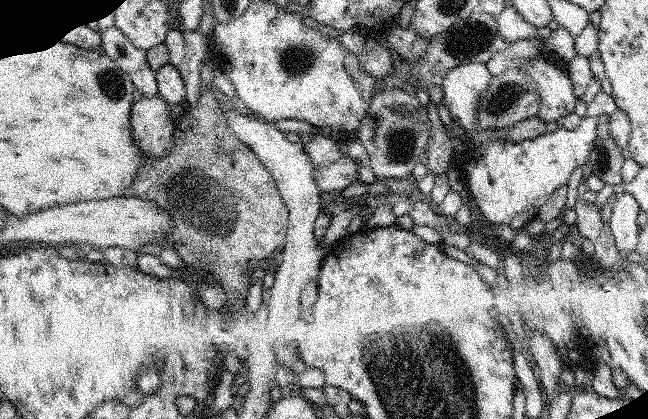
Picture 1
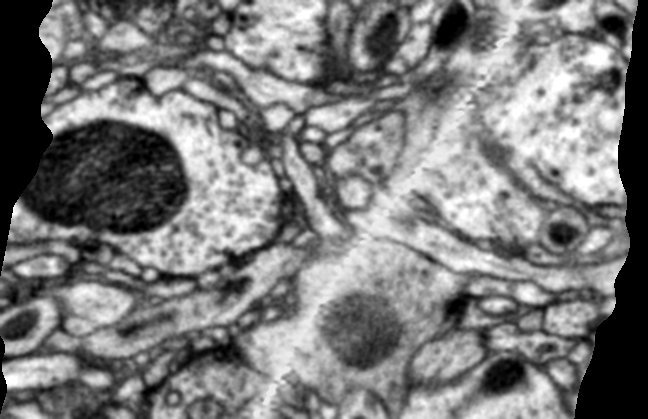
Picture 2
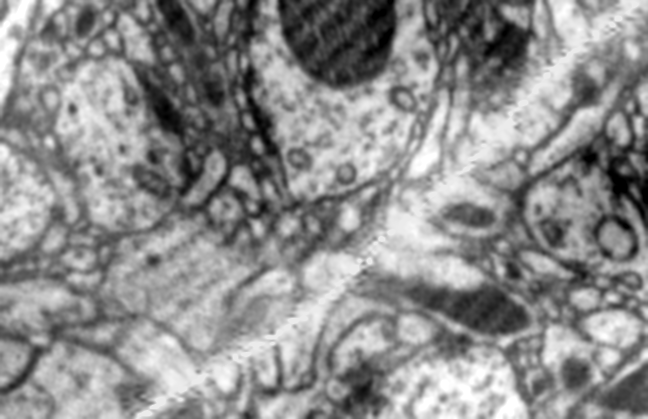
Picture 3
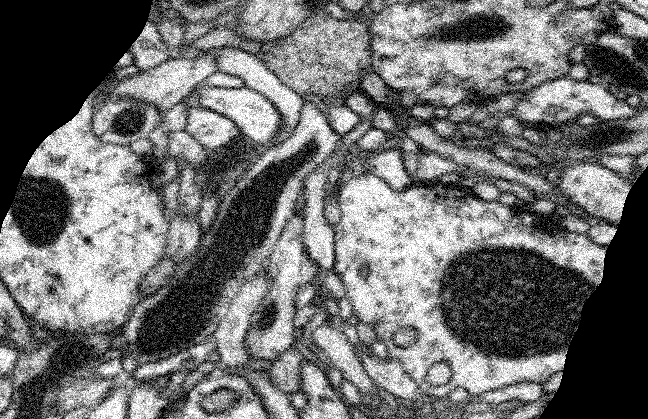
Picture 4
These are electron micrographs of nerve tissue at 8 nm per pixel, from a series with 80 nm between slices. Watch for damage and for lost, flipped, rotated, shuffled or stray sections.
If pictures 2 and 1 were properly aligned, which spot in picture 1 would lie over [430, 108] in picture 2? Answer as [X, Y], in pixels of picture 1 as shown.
[394, 71]

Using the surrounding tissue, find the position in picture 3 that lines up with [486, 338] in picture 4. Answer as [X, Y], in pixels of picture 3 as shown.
[379, 25]

